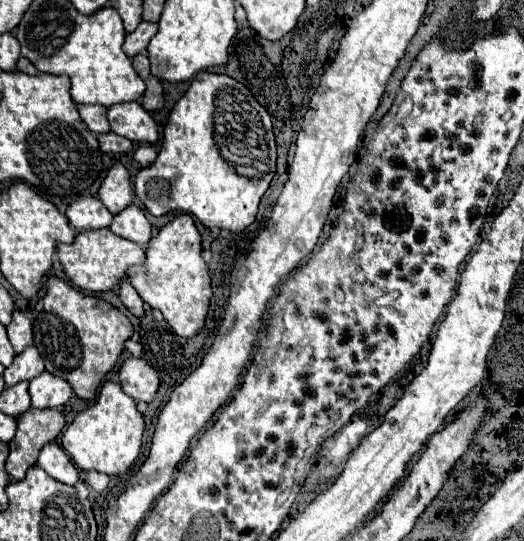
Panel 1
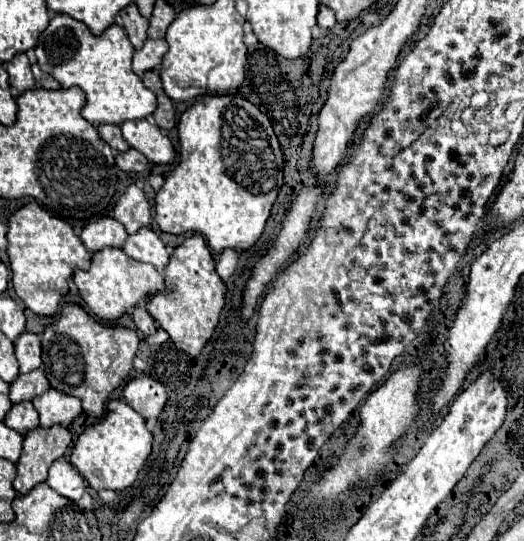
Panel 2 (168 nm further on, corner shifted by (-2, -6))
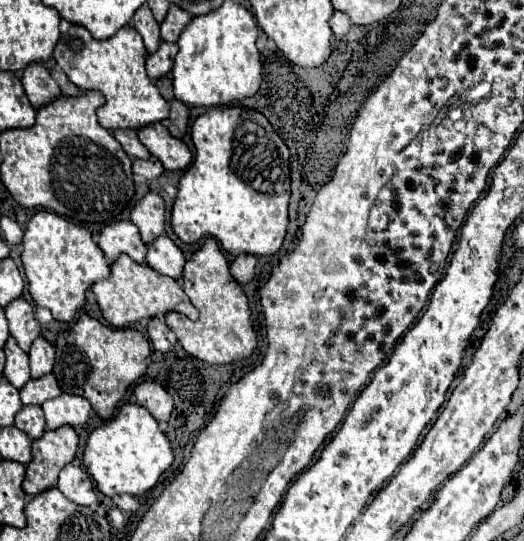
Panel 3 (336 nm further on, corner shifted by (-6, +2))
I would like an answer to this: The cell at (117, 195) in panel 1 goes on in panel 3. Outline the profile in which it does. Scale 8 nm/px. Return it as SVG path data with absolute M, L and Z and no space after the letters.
M147 192L131 210L131 220L139 228L145 244L165 232L165 204L155 192Z

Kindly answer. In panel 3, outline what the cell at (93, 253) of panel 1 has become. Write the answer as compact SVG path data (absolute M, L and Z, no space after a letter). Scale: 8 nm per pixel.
M127 254L119 256L115 262L111 262L109 278L101 284L93 284L91 290L97 298L97 304L103 312L103 318L113 328L125 328L131 322L137 322L141 318L159 316L159 314L165 314L169 310L177 310L191 320L197 320L197 316L199 316L177 280L167 278L165 274L159 274L157 270L153 270L147 264L139 264L139 262L131 260Z

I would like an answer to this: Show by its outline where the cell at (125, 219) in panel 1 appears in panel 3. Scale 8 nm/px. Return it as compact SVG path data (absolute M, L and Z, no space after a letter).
M161 234L155 242L147 244L147 264L165 276L179 278L183 272L185 256L167 234Z

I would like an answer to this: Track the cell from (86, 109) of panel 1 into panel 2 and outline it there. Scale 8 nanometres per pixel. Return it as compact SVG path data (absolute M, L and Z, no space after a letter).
M97 126L97 130L99 130L99 136L101 136L113 150L117 150L117 152L129 150L129 144L125 142L119 126Z

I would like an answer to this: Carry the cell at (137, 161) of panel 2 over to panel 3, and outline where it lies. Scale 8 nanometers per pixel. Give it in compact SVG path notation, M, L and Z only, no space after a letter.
M151 156L147 160L141 160L141 158L135 158L133 160L133 174L139 174L147 180L155 180L157 176L163 174L163 164L159 162L159 158Z

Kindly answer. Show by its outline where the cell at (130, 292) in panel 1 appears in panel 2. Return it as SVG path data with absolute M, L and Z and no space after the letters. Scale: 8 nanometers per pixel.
M139 306L139 310L133 310L131 316L133 316L133 322L135 322L137 330L141 330L145 336L157 332L157 328L155 328L155 320L151 318L151 314L149 314L145 308Z

